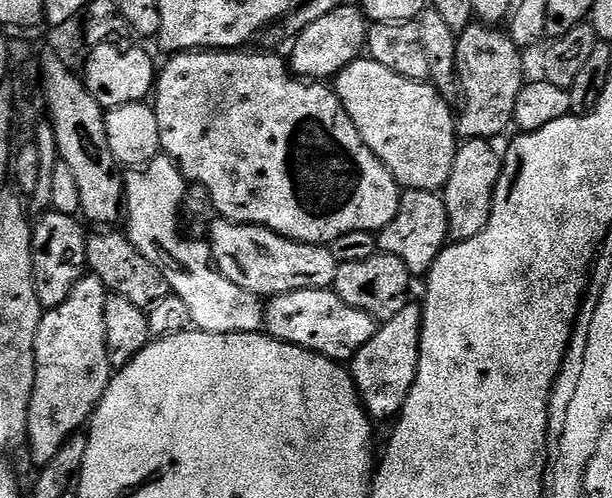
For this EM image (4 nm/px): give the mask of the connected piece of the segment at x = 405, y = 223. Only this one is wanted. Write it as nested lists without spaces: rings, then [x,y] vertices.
[[[403,190],[398,197],[398,208],[396,217],[384,225],[384,229],[377,232],[378,250],[383,255],[400,257],[404,265],[410,270],[411,276],[425,277],[430,274],[432,265],[440,257],[440,253],[448,245],[450,239],[450,230],[448,229],[448,209],[444,205],[441,194],[437,191],[407,191]]]

